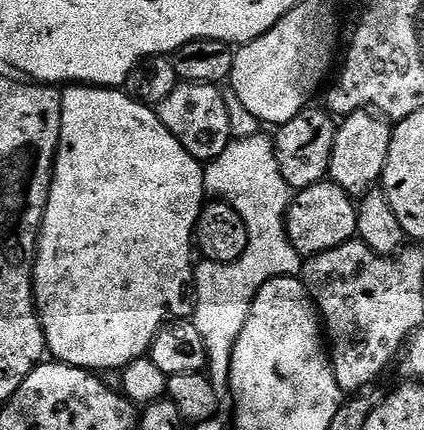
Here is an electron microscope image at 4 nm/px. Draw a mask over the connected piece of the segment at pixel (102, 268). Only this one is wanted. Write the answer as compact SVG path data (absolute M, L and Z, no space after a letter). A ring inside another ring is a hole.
M71 83L71 84L69 84L69 85L67 85L67 86L65 86L65 88L63 88L63 89L62 89L62 90L61 90L61 94L62 94L62 130L61 130L61 131L60 131L60 143L59 143L59 144L58 144L58 150L57 150L57 151L56 151L56 155L55 155L55 156L54 156L54 174L53 174L53 175L52 175L52 183L51 183L51 184L50 184L50 194L49 194L49 195L48 195L48 207L47 207L47 208L46 208L46 214L45 214L45 215L44 215L44 223L43 223L43 224L42 224L42 234L41 234L41 235L40 235L40 236L39 236L39 237L38 237L38 256L37 256L37 258L36 258L36 260L35 260L35 263L34 263L34 275L33 275L33 279L34 279L34 304L35 304L35 305L37 305L37 306L38 306L38 318L39 318L39 319L40 319L40 320L41 320L41 321L42 321L42 330L43 330L43 331L44 331L44 335L45 335L45 336L46 336L46 348L47 348L47 350L48 350L48 353L49 353L49 356L50 356L50 357L51 357L51 358L53 358L53 360L55 360L55 361L61 361L61 362L62 362L62 364L63 364L63 365L71 365L71 366L72 366L72 367L76 367L76 368L77 368L77 369L89 369L89 370L91 370L91 371L102 371L102 370L98 370L98 369L115 369L115 371L121 371L121 370L123 370L123 369L125 369L125 368L126 368L126 365L127 365L127 364L128 364L128 363L132 363L132 362L133 362L133 361L135 361L135 360L136 360L136 359L140 359L140 358L141 358L141 357L145 357L145 356L147 356L147 354L149 354L149 352L150 352L150 348L152 348L152 346L153 346L153 345L154 345L154 340L155 340L155 339L156 339L156 335L157 335L157 334L158 334L158 330L159 330L159 329L161 329L161 328L162 328L162 326L163 326L163 325L165 325L165 324L167 324L167 321L168 321L168 318L169 318L169 317L170 317L170 316L171 316L171 315L174 315L174 314L170 314L170 315L169 315L169 313L174 313L174 312L176 312L176 311L177 311L177 309L186 309L186 310L189 310L189 309L190 309L190 308L191 308L191 305L192 305L192 298L193 298L193 297L194 297L194 270L195 270L195 268L196 268L196 265L195 265L195 262L193 262L193 263L192 263L192 262L190 262L190 249L191 249L191 253L192 253L192 246L193 246L193 245L194 245L194 244L195 244L195 240L194 240L194 229L195 229L195 228L196 228L196 227L197 227L197 226L198 226L198 217L199 217L199 215L200 215L200 214L202 214L202 207L203 207L203 205L205 205L205 204L207 204L207 201L208 201L208 194L207 194L207 191L206 191L206 171L205 171L205 168L204 168L204 165L203 165L203 162L200 162L200 161L197 161L197 160L196 160L196 158L194 158L194 157L193 157L193 156L192 156L192 155L188 155L188 151L184 151L184 147L180 147L180 143L179 143L179 142L178 142L178 140L177 140L177 139L176 139L176 135L172 135L172 131L168 131L168 127L164 127L164 123L160 123L160 119L159 119L159 118L158 118L158 114L157 114L157 112L155 112L155 110L154 110L154 109L153 109L153 108L151 108L151 106L148 106L148 105L144 105L144 104L142 104L142 102L140 102L140 101L136 101L136 100L134 100L134 98L133 98L133 97L131 97L131 96L130 96L130 94L129 94L129 93L127 93L127 92L125 92L125 91L123 91L123 90L122 90L122 89L121 89L121 88L118 88L118 87L103 87L103 86L101 86L101 85L75 85L75 84L73 84L73 83Z

